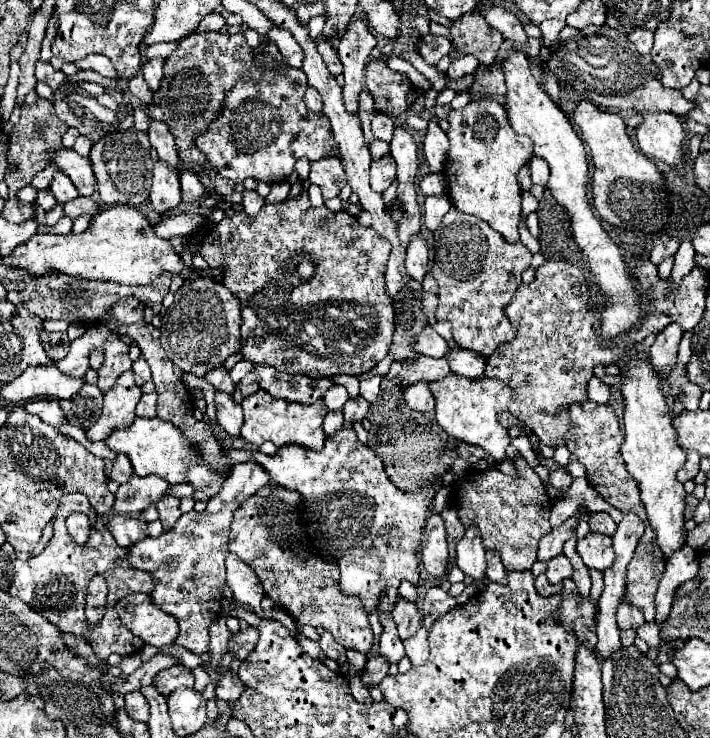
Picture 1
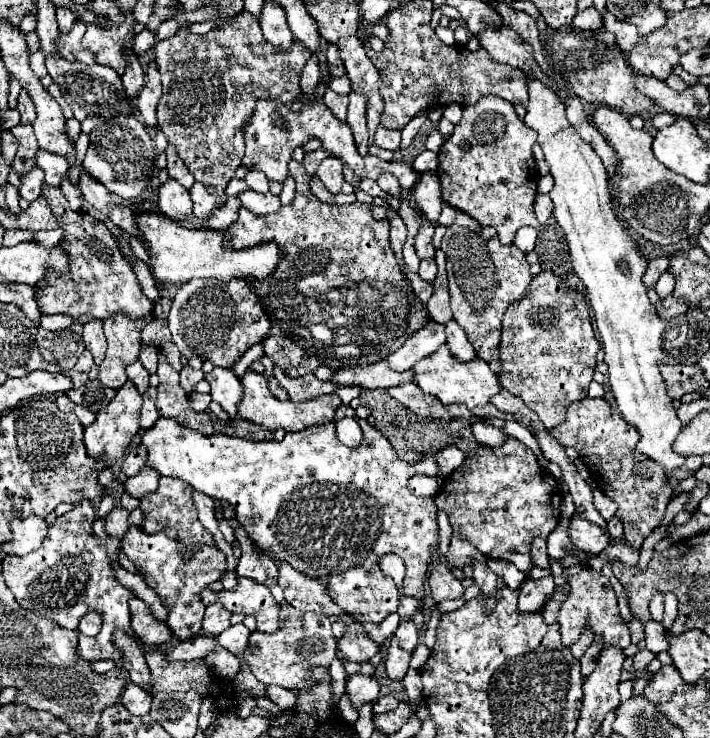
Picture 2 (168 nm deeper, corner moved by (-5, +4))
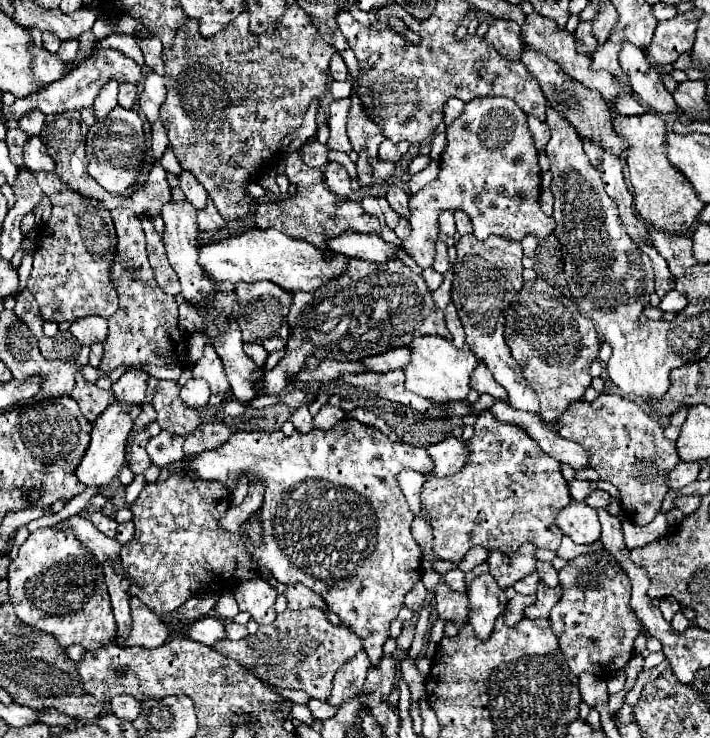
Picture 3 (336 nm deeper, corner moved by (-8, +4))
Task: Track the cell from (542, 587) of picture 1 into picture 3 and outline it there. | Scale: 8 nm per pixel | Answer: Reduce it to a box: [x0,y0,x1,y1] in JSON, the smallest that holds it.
[505,594,535,626]

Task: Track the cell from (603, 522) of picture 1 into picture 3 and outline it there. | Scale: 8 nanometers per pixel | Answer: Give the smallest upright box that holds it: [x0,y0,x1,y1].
[585,488,615,508]

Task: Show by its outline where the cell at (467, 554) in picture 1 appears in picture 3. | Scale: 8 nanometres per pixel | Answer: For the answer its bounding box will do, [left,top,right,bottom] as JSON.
[469,572,507,640]

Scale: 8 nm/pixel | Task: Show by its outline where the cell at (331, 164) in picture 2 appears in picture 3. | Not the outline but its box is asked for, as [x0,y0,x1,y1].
[325,162,352,198]

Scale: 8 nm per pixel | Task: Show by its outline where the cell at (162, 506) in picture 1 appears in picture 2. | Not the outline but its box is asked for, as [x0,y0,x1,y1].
[140,478,214,556]

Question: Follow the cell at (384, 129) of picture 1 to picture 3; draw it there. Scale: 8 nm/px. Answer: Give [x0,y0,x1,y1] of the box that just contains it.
[379,140,407,162]

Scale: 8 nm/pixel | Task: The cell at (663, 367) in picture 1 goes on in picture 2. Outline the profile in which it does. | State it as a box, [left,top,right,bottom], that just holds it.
[658,296,688,320]

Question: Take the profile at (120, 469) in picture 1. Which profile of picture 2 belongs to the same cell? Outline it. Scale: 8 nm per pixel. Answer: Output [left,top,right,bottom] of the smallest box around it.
[122,446,146,476]

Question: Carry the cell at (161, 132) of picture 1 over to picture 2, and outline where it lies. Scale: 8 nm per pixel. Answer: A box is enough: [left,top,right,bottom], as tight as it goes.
[166,146,194,190]

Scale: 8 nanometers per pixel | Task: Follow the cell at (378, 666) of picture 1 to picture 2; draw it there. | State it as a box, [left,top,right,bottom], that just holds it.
[346,676,380,710]

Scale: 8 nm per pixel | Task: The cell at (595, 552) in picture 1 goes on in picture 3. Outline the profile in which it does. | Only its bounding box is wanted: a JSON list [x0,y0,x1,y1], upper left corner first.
[557,502,601,544]

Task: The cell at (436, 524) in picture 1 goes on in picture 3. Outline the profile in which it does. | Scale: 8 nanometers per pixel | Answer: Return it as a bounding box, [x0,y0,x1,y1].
[435,582,469,624]

